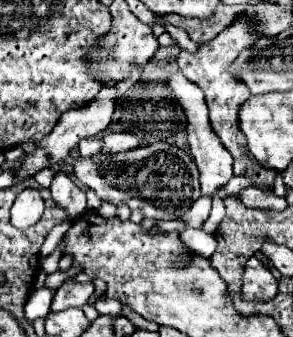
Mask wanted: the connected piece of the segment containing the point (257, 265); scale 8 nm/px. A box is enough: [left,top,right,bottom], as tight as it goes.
[241,258,277,302]

